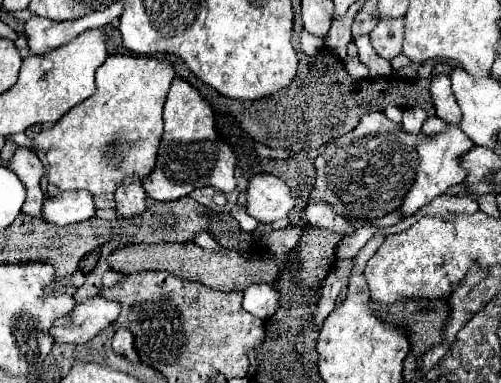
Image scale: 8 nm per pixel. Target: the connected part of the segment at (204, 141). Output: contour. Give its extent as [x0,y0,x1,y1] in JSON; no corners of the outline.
[143,78,237,200]

